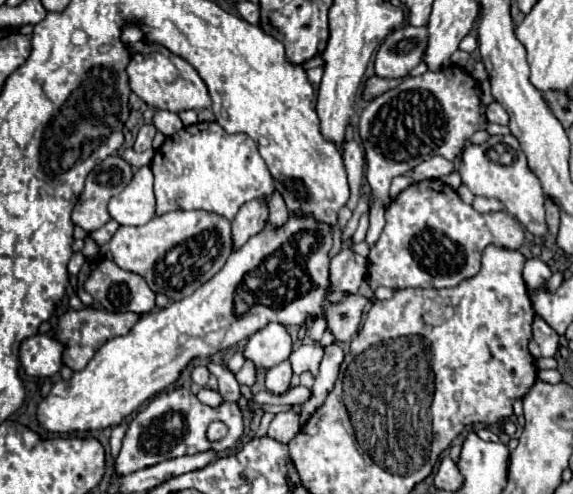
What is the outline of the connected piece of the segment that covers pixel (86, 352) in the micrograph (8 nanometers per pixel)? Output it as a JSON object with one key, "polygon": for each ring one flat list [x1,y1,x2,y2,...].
{"polygon":[[84,307,80,311,76,311,76,309,64,311,58,317,58,327,56,327,56,335,54,335,54,339,64,345,64,351,62,351,64,365,68,365,72,371,82,371,82,367,88,365,88,361,94,357,96,349,104,341,126,335,138,319,140,317,136,313,110,313,110,311,96,309,96,307]]}

